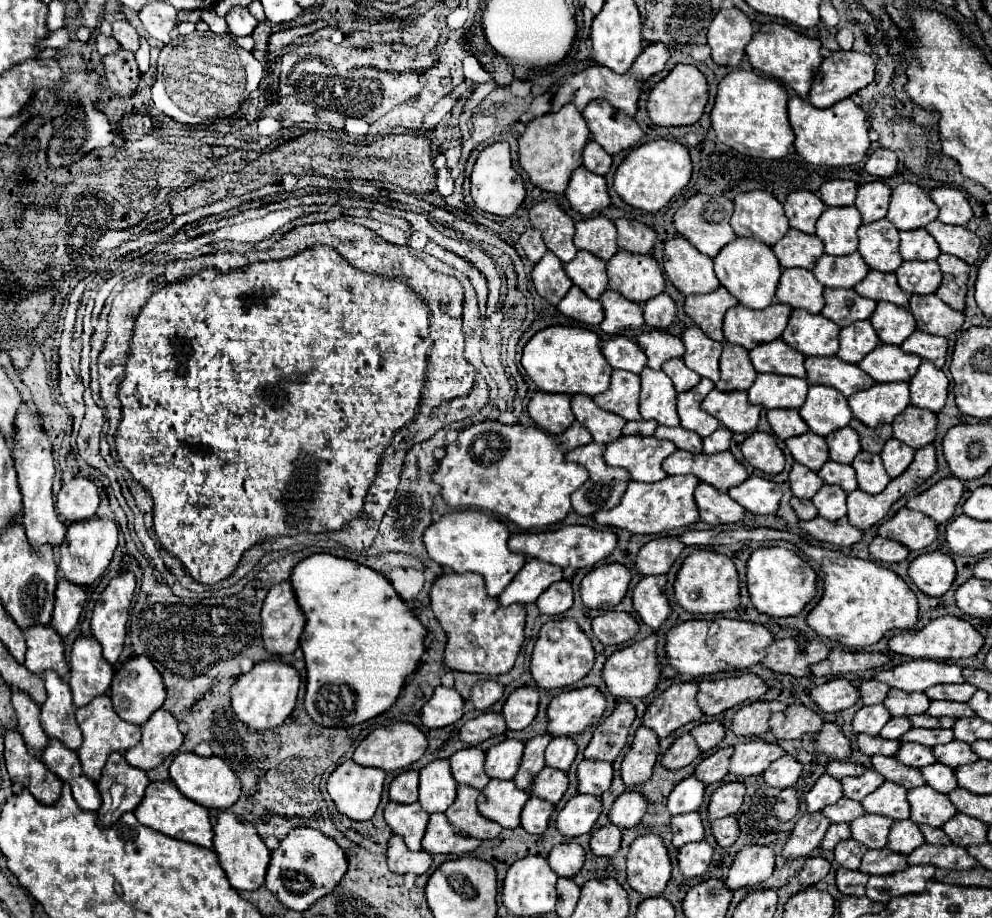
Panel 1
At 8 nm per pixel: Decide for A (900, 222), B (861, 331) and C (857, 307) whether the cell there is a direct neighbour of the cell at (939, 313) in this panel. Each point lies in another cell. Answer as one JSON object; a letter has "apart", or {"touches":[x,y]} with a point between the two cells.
{"A":"apart","B":"apart","C":"apart"}

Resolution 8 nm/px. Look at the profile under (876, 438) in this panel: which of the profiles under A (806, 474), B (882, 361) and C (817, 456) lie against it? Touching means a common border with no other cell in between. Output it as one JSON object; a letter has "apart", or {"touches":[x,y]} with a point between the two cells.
{"A":"apart","B":"apart","C":"apart"}

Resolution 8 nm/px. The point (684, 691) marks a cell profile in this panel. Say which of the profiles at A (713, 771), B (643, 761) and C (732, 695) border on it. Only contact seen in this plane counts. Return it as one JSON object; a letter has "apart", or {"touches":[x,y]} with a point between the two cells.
{"A":"apart","B":{"touches":[652,730]},"C":{"touches":[697,701]}}

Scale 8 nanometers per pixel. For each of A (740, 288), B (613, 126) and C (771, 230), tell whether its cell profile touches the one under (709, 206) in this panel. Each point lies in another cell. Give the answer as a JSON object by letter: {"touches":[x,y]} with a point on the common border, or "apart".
{"A":{"touches":[723,246]},"B":"apart","C":{"touches":[731,218]}}

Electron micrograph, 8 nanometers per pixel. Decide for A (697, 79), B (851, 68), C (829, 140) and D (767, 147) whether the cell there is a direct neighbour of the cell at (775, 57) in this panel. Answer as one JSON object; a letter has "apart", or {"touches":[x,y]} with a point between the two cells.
{"A":"apart","B":{"touches":[813,78]},"C":{"touches":[799,96]},"D":{"touches":[780,82]}}

